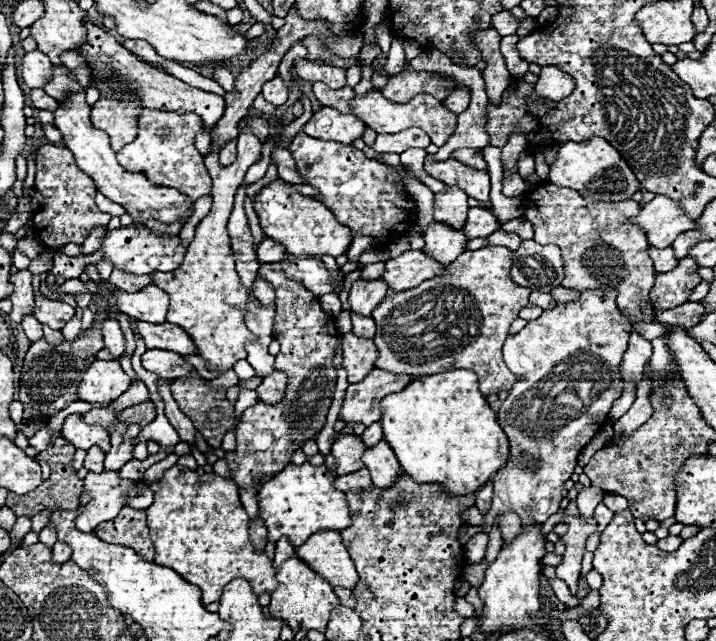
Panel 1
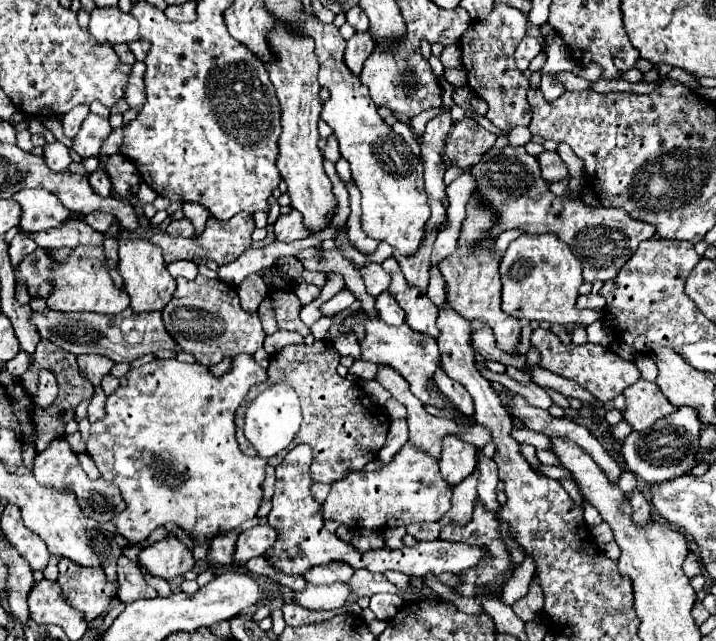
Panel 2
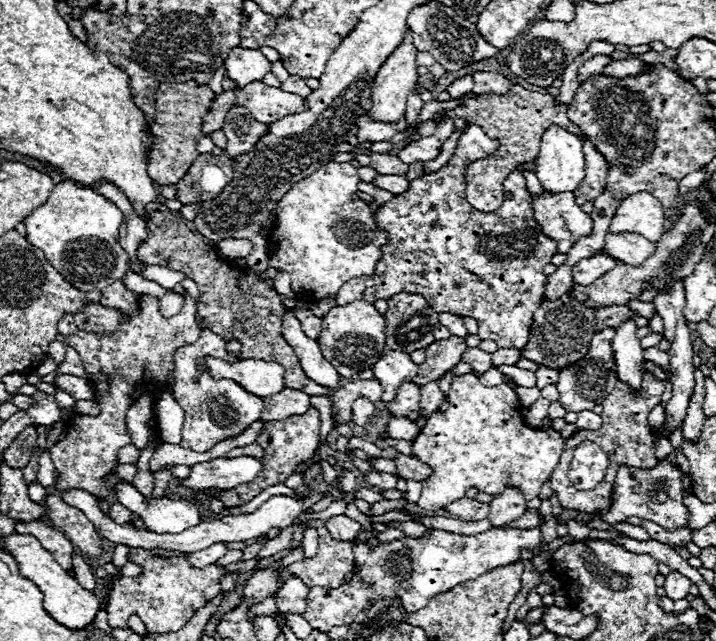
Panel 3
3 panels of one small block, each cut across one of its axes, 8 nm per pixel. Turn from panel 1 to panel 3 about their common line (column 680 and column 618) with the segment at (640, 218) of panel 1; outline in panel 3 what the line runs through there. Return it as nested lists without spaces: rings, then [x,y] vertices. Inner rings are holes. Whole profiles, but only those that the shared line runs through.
[[[632,194],[620,202],[616,216],[610,224],[612,232],[640,234],[650,242],[660,240],[664,234],[664,208],[652,194]]]

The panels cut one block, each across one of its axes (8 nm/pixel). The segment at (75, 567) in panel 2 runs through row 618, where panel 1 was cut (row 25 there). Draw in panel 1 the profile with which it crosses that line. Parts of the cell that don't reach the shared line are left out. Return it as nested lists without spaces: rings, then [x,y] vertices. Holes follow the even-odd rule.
[[[86,22],[88,28],[88,38],[86,44],[78,50],[84,54],[90,64],[92,64],[92,74],[96,76],[94,88],[100,88],[100,96],[118,96],[118,98],[138,98],[142,102],[142,108],[152,108],[152,110],[180,110],[180,112],[196,112],[202,118],[204,132],[210,132],[218,120],[224,114],[224,98],[216,96],[212,92],[204,92],[200,88],[192,88],[186,82],[164,74],[144,62],[140,62],[132,52],[128,52],[122,44],[114,40],[112,34],[106,30]]]

